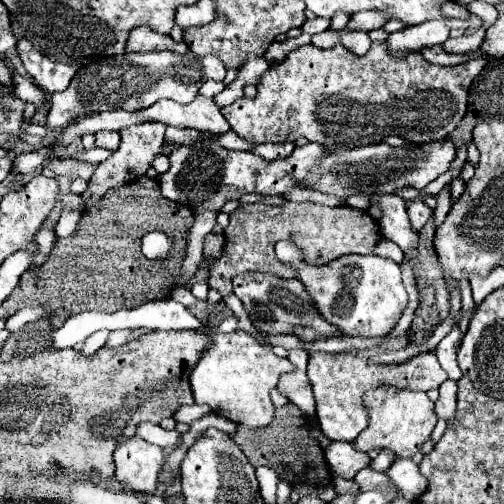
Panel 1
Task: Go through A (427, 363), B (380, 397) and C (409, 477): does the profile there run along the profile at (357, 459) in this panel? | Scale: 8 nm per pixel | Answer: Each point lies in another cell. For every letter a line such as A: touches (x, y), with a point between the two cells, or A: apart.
A: touches (342, 440)
B: touches (358, 449)
C: apart

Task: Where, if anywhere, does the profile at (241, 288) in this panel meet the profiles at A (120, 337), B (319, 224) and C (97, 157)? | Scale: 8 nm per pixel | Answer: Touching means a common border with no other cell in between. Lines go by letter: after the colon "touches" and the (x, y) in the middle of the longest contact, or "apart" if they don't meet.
A: apart
B: touches (261, 272)
C: apart

